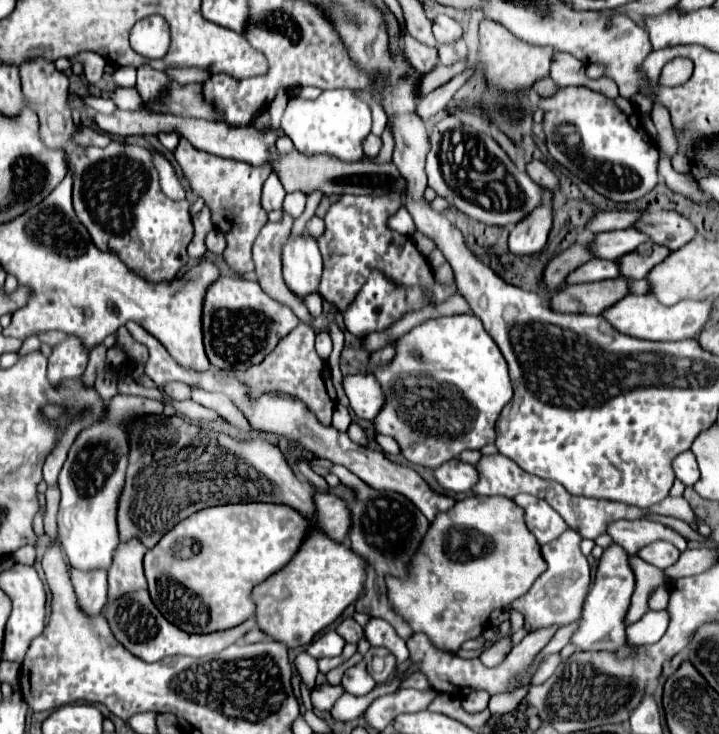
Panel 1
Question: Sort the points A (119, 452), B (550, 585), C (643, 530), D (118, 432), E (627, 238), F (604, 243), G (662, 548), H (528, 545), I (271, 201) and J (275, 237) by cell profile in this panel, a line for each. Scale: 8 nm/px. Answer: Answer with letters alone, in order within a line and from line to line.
A D
B
C
E F
G
H
I
J

